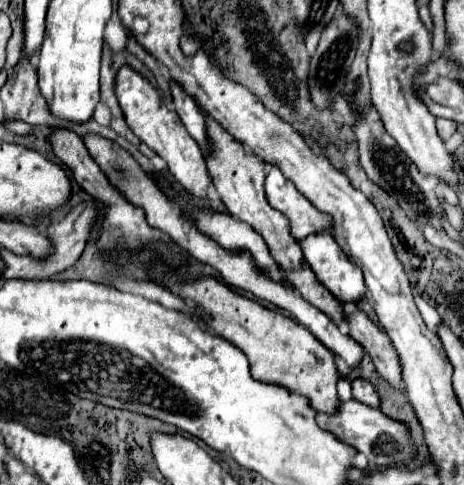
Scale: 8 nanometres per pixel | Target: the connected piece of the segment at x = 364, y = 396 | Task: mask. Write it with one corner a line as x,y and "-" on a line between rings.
355,379
351,381
351,391
353,391
353,399
369,405
369,407
377,407
379,405
379,395
375,391
375,387
365,381
365,379

